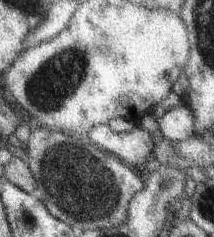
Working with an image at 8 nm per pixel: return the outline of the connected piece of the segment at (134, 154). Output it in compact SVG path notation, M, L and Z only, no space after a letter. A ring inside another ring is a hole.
M106 124L92 126L86 137L94 147L114 154L120 161L131 166L144 164L147 157L151 156L154 145L151 133L138 125L129 132L121 133L111 131Z

